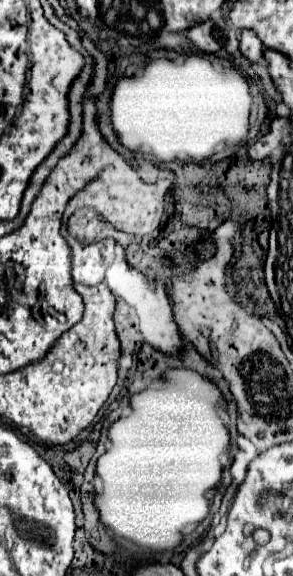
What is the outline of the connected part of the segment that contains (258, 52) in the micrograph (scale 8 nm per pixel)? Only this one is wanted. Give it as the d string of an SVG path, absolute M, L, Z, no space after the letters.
M243 31L241 33L241 53L251 61L259 61L263 57L263 43L253 31Z

